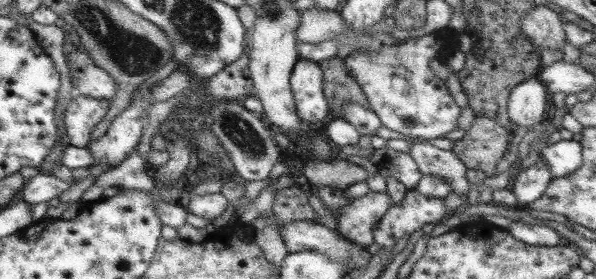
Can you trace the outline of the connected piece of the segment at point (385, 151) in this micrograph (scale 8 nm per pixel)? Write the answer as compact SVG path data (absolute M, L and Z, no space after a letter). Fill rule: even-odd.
M387 146L373 149L367 157L347 155L346 160L361 166L371 176L379 174L384 179L391 176L397 182L401 182L406 189L413 189L422 176L408 153L399 152Z

